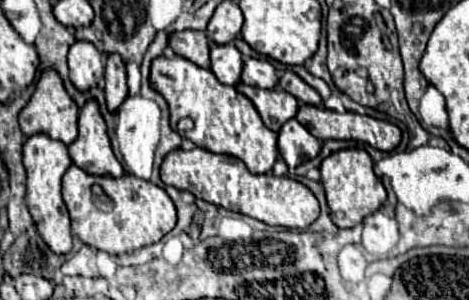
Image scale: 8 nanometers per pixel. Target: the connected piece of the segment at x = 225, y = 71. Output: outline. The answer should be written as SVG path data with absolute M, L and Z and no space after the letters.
M234 43L212 45L210 47L210 69L216 79L224 85L236 85L240 81L242 71L242 55L234 47Z

